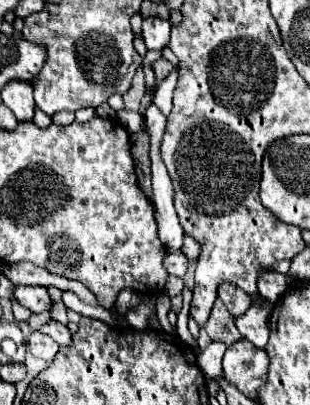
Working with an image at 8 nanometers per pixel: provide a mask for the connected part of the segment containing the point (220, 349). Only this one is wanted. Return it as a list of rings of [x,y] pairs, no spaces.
[[[210,342],[204,350],[200,350],[198,366],[202,368],[202,372],[208,378],[214,378],[214,376],[222,374],[222,356],[224,356],[224,352],[226,352],[226,346],[218,344],[218,342]]]

